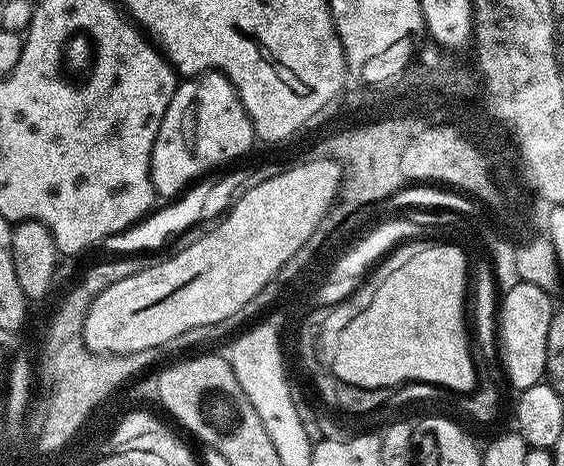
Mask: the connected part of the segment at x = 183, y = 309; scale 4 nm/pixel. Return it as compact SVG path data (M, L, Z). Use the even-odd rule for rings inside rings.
M307 158L304 163L298 163L295 167L290 168L287 166L279 176L274 177L270 181L261 182L254 189L248 189L243 195L237 196L233 200L235 202L234 208L207 235L206 232L199 234L196 245L188 245L188 249L184 249L175 255L167 254L165 256L166 259L159 258L152 265L152 269L144 269L144 273L136 273L132 277L124 277L124 281L116 281L116 285L108 285L108 289L104 289L104 293L91 298L90 308L84 317L84 329L82 330L82 339L85 341L87 349L96 355L140 353L140 349L161 348L164 345L164 341L172 341L172 337L180 337L180 333L188 333L188 329L196 329L200 325L219 323L224 321L224 317L232 317L232 313L240 313L240 309L244 309L244 305L248 301L252 301L252 297L256 296L256 293L260 293L269 282L274 281L281 266L312 237L316 227L320 225L322 219L326 214L330 213L331 208L334 206L343 178L344 167L342 163L336 160L312 160Z

